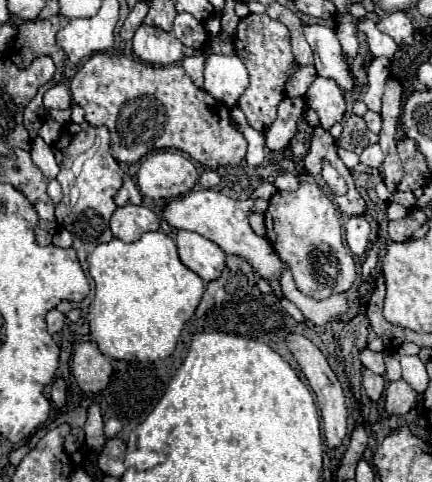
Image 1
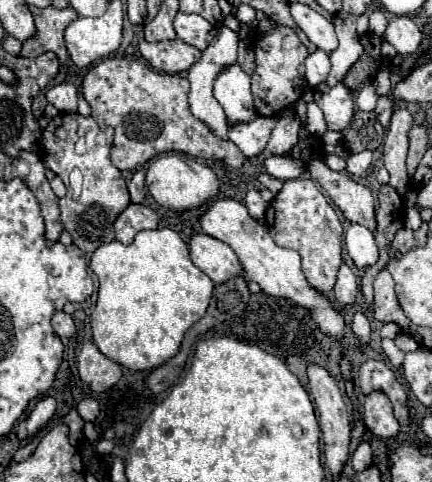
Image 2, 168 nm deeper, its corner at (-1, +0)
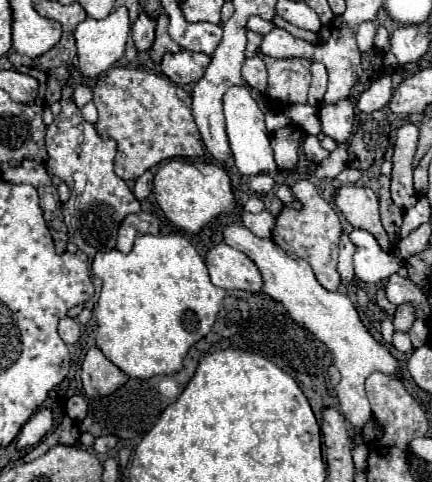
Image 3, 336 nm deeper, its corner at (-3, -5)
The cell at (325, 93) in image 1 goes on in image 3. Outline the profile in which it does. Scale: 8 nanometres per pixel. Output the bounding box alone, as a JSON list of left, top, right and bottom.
[321,100,355,144]

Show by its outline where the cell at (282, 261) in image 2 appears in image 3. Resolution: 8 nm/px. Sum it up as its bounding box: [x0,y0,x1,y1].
[223,224,403,428]

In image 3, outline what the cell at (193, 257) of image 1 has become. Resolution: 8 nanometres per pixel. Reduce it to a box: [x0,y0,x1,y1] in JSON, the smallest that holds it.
[205,244,263,292]

